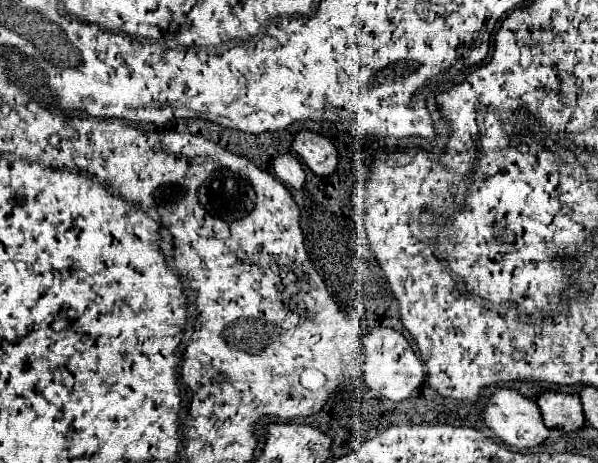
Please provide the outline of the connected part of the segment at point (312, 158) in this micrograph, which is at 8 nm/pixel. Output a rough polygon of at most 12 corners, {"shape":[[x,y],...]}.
{"shape":[[300,131],[292,143],[312,173],[330,177],[338,169],[332,141]]}

